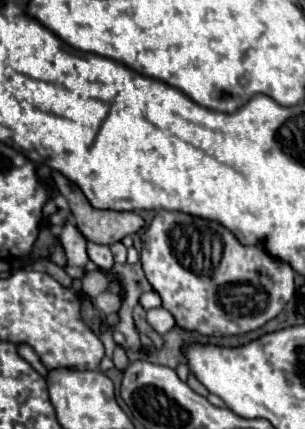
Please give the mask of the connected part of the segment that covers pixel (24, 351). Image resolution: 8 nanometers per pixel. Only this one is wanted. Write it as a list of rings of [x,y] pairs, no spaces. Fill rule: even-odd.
[[[20,344],[17,346],[17,351],[19,355],[24,358],[27,362],[31,364],[31,366],[44,378],[46,378],[48,370],[45,366],[42,366],[42,362],[40,361],[37,354],[34,350],[27,344]]]

